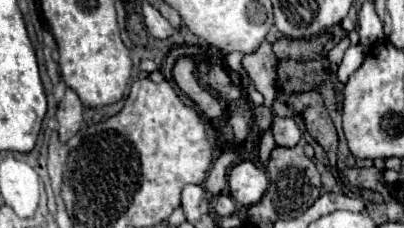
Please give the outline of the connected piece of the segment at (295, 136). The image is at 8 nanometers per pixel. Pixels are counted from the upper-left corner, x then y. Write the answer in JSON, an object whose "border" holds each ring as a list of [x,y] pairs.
{"border":[[[274,115],[272,117],[272,135],[274,135],[274,141],[278,147],[294,147],[294,145],[298,145],[302,131],[298,129],[296,121]]]}

